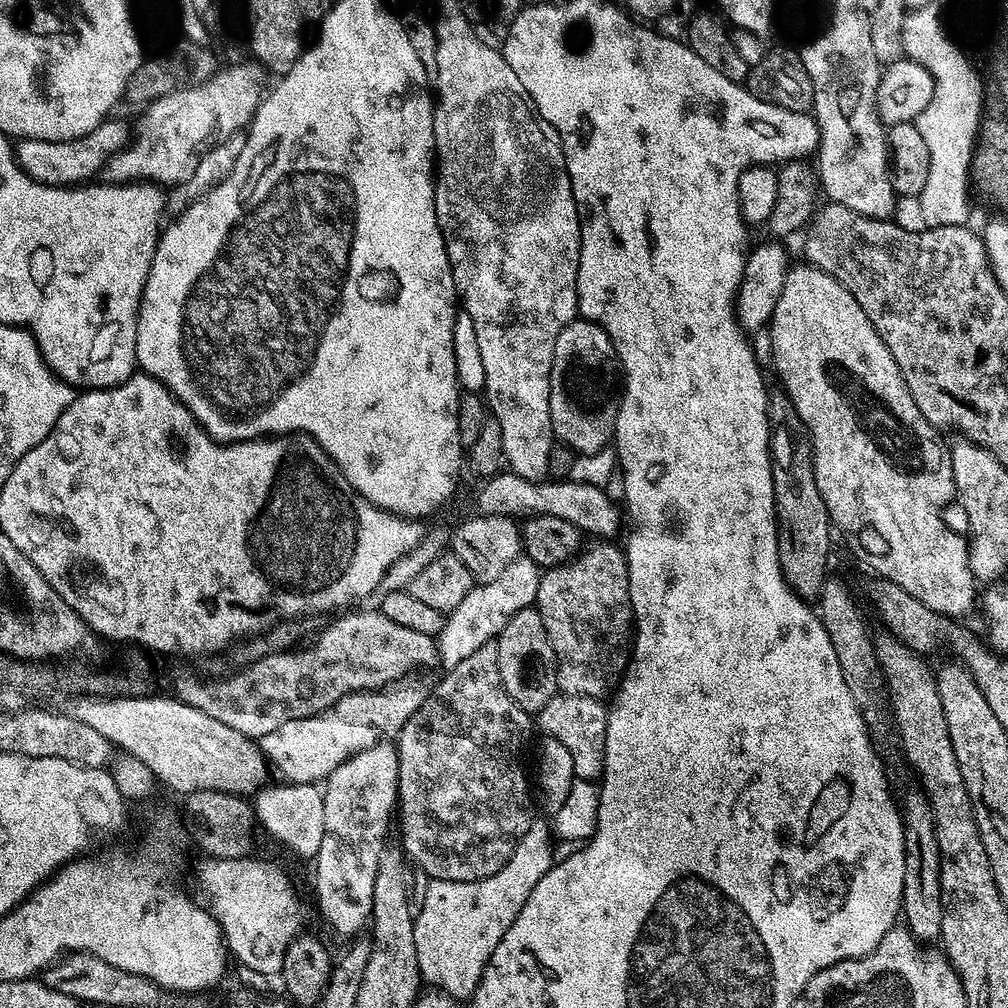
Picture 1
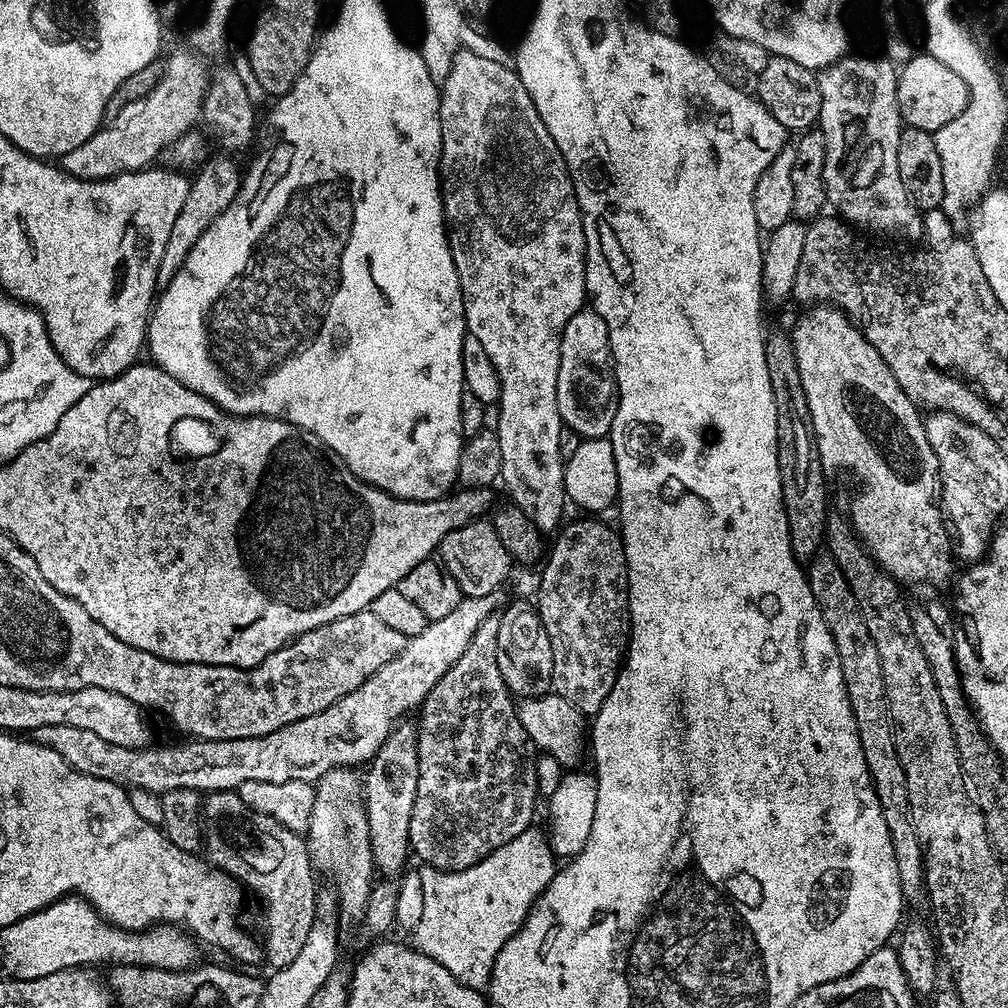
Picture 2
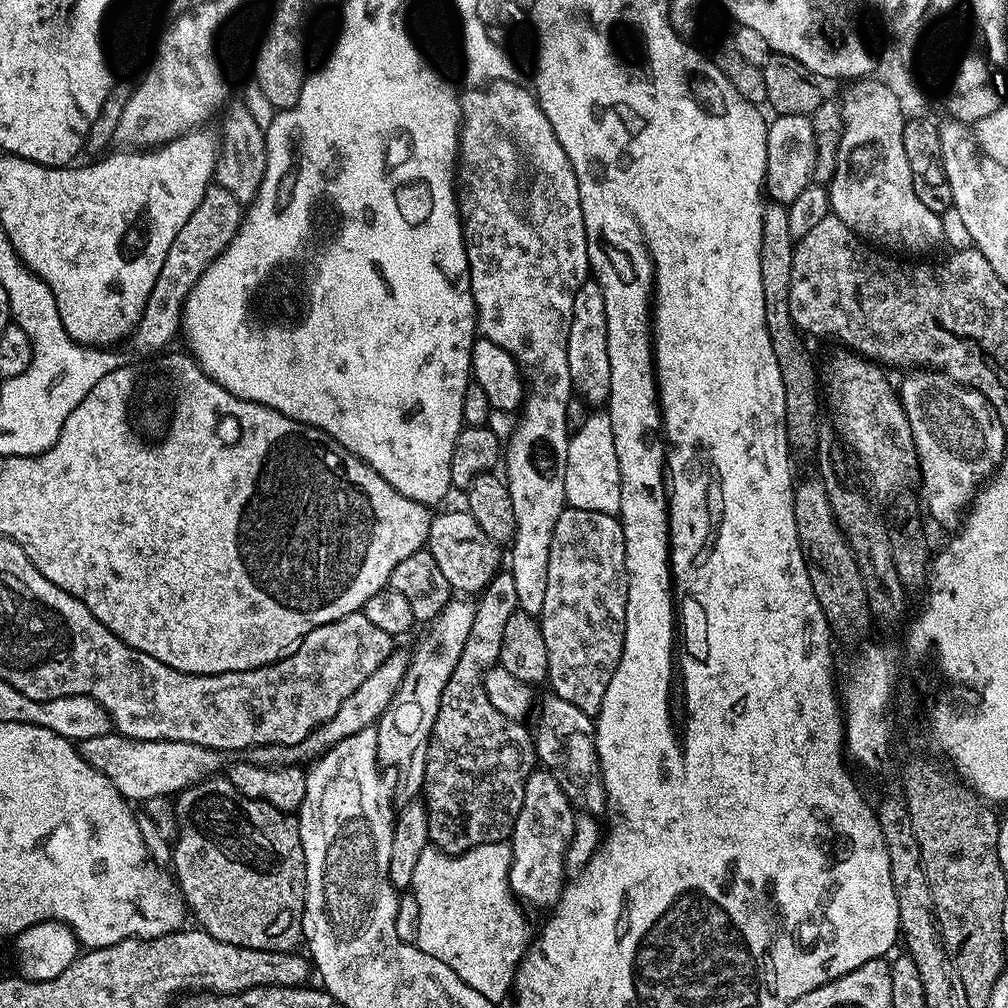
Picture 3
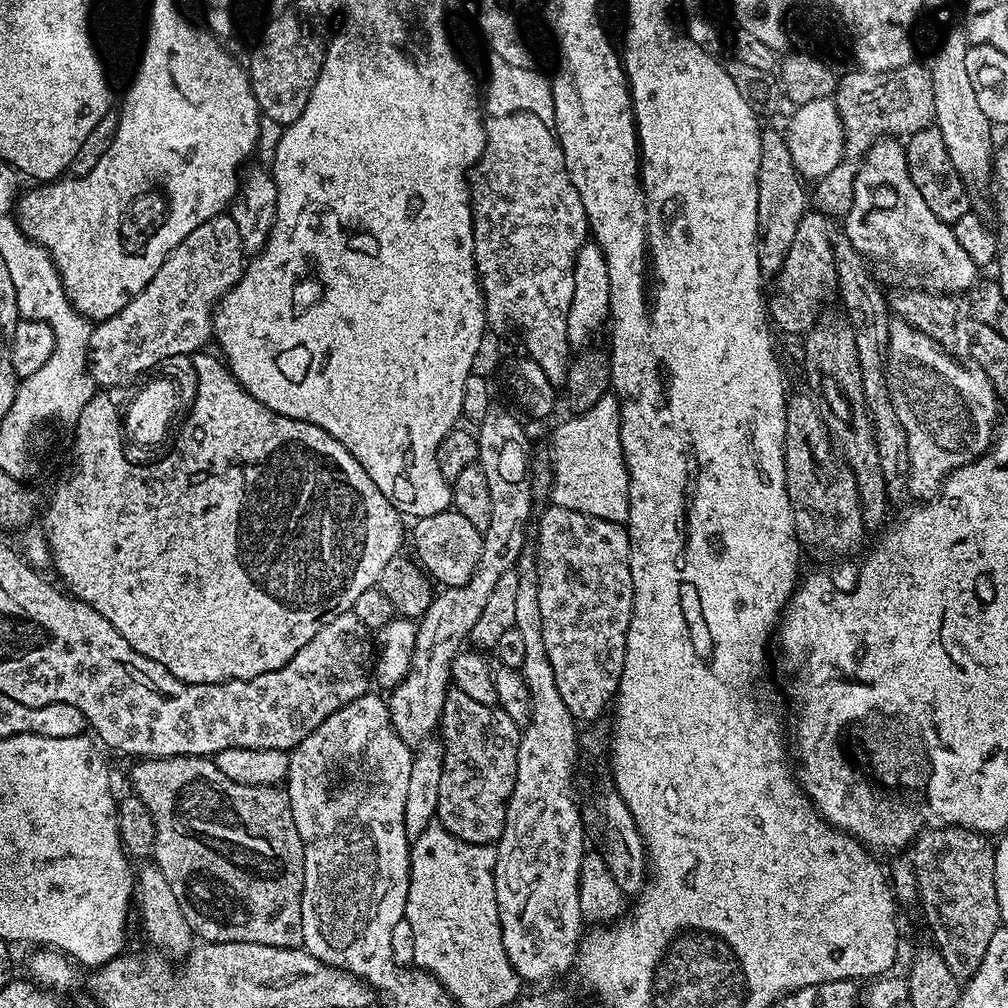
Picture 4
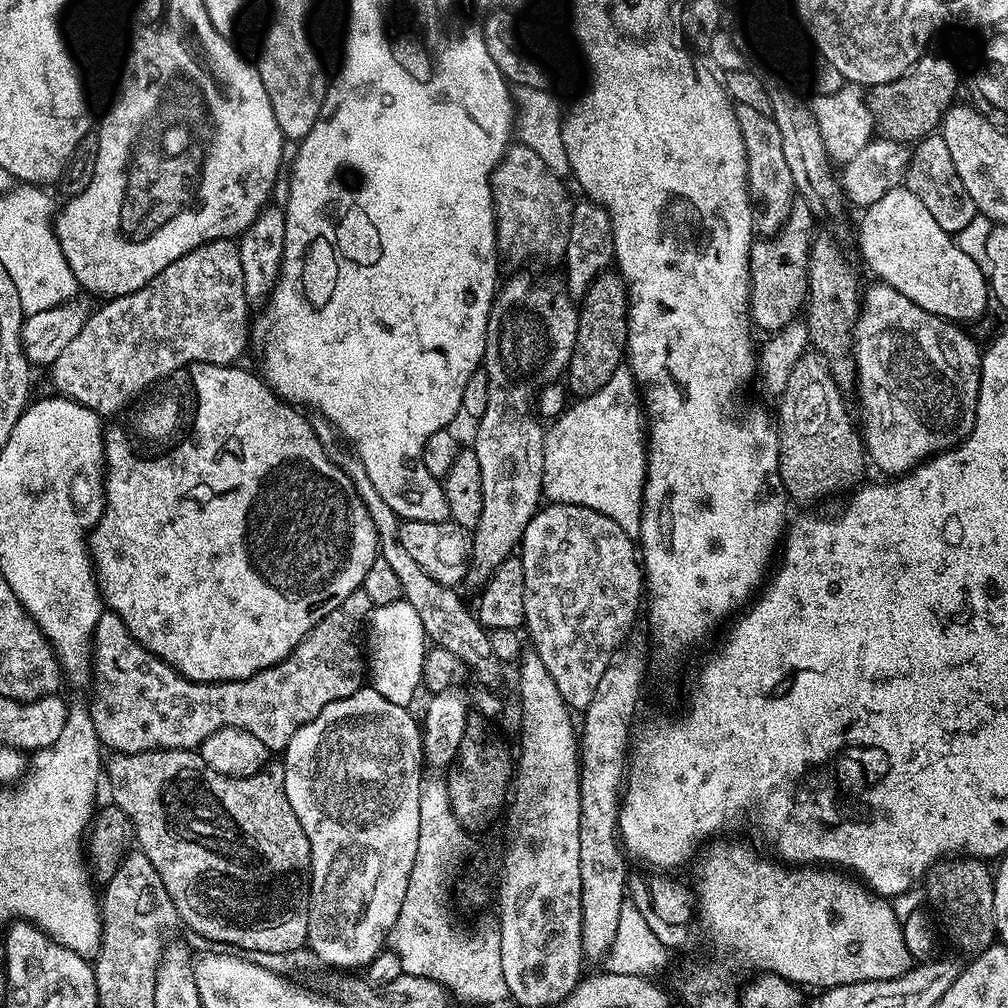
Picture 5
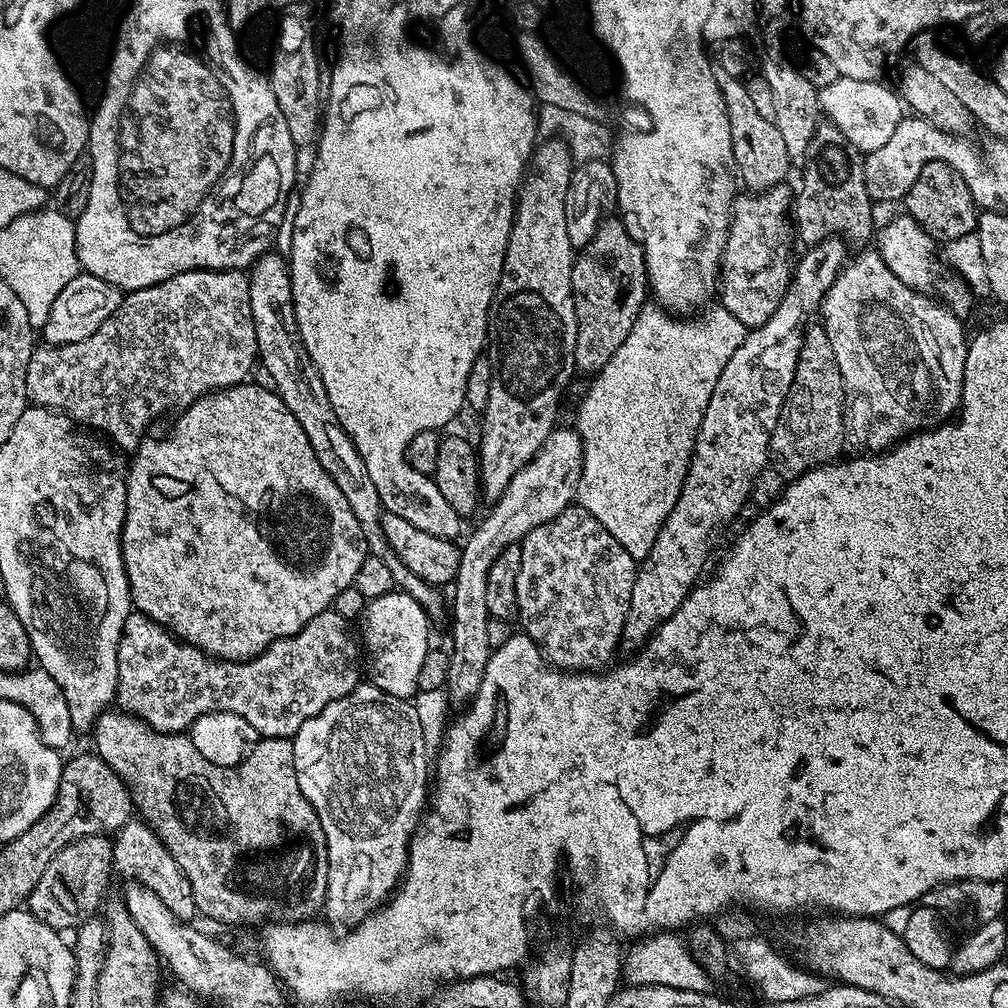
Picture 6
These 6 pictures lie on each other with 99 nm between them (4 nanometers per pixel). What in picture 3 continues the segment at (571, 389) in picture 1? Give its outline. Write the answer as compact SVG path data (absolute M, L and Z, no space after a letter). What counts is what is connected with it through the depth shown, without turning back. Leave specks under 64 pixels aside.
M589 278L574 294L574 310L570 318L570 338L566 346L570 362L573 393L588 406L607 405L610 390L610 354L606 338L606 302L596 281Z

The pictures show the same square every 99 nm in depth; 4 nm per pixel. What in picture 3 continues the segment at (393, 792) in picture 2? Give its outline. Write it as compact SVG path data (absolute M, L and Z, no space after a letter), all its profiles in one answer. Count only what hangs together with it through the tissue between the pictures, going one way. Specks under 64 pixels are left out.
M453 598L449 600L440 613L427 625L428 628L424 632L424 637L416 644L416 649L411 649L410 659L408 661L408 669L402 678L402 682L398 686L398 690L394 694L394 698L390 702L390 706L386 706L386 710L381 714L378 723L375 725L376 730L376 756L380 759L381 765L385 769L393 768L396 771L396 780L394 776L394 800L397 805L408 804L412 800L417 799L424 786L424 775L426 774L426 754L428 753L428 743L430 742L430 734L434 730L434 718L438 718L438 706L442 702L442 690L446 690L446 682L450 682L450 674L454 674L454 666L458 666L458 658L462 658L462 646L466 646L466 637L470 634L470 626L474 623L474 614L476 613L476 600L472 598Z

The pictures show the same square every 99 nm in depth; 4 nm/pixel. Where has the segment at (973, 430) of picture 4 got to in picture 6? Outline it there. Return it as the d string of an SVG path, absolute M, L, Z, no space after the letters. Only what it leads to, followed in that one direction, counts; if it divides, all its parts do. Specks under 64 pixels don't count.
M871 250L864 252L861 256L854 255L844 264L836 281L824 294L822 305L822 323L829 335L830 343L834 346L834 356L838 362L838 370L842 374L844 383L844 423L849 437L852 436L861 444L863 451L868 454L879 454L889 451L893 446L905 441L909 436L925 431L929 428L938 428L941 424L947 424L960 411L960 399L964 389L964 371L966 370L966 354L968 353L969 337L964 336L965 321L951 311L949 305L941 302L935 295L927 291L911 288L883 261L879 252Z

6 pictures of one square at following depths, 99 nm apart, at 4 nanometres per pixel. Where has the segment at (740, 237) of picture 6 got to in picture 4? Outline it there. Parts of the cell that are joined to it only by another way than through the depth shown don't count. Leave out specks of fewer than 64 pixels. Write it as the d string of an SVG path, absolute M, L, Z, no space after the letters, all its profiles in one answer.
M808 210L804 213L804 217L802 218L801 222L798 223L798 230L795 231L794 243L791 245L789 253L786 254L786 260L784 264L781 266L780 272L776 273L774 277L774 283L776 285L773 286L772 292L770 288L770 295L767 297L766 300L766 307L768 310L768 315L770 317L771 323L775 325L777 329L778 327L781 328L784 332L800 332L799 334L807 334L808 331L816 325L818 317L821 315L822 309L825 307L824 299L827 298L828 295L833 295L834 289L837 287L836 285L836 263L834 262L834 254L832 253L832 242L830 239L830 231L828 232L828 228L824 225L824 219L826 219L825 213L820 210Z

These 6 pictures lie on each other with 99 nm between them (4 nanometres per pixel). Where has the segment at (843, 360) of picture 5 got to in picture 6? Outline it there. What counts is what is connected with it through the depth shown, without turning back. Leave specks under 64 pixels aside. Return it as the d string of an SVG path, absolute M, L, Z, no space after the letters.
M831 122L817 126L802 167L804 177L800 180L800 192L798 188L794 196L794 232L800 235L802 245L811 246L831 236L843 237L852 246L871 241L874 201L866 190L862 153L845 140L838 126Z

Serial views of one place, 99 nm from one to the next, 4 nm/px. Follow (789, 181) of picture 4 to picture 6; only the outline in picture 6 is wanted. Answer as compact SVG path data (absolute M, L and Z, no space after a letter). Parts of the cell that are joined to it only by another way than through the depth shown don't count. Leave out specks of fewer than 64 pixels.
M743 37L722 42L722 46L716 50L716 63L711 64L710 71L715 76L726 106L727 121L730 122L732 158L737 175L739 179L741 176L747 191L767 192L787 179L785 176L792 167L792 161L776 124L765 113L763 115L760 112L753 96L739 79L744 70L744 61L748 58L745 42Z

